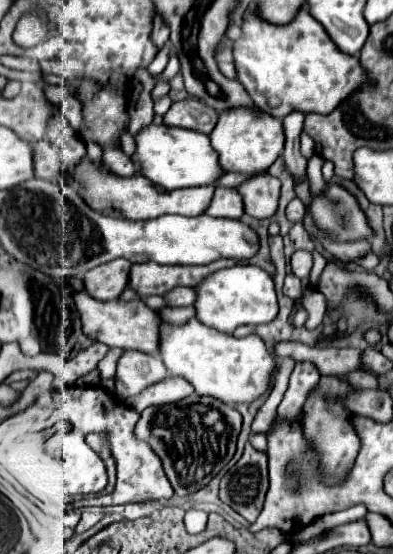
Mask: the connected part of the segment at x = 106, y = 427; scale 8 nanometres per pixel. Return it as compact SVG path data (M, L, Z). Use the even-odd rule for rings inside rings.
M67 387L53 395L53 411L59 413L57 421L67 421L71 427L87 427L85 431L91 433L107 433L111 453L117 461L117 485L113 493L103 495L101 499L87 499L85 505L123 505L123 503L141 503L151 499L169 499L173 495L173 487L169 479L165 477L163 463L157 457L157 453L145 443L139 441L133 433L139 413L131 407L117 405L117 401L111 397L111 393L99 389L99 387Z

